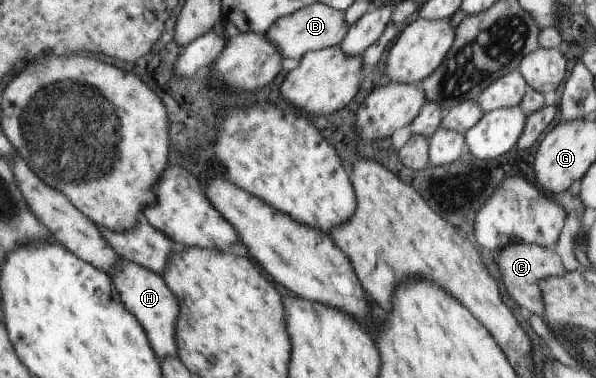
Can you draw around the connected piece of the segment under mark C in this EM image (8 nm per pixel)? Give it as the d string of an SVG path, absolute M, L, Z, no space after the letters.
M513 242L504 245L494 256L498 265L501 281L509 297L514 303L530 315L540 315L543 301L540 296L539 281L544 277L559 276L566 272L561 265L561 259L553 249L544 248L537 244Z

